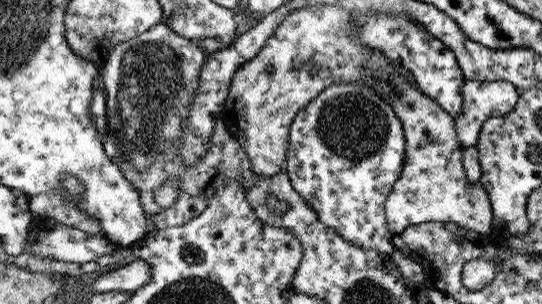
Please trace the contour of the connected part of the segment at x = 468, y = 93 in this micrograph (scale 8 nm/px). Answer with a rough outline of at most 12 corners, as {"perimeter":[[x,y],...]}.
{"perimeter":[[464,80],[455,118],[465,147],[486,120],[512,112],[512,83]]}

